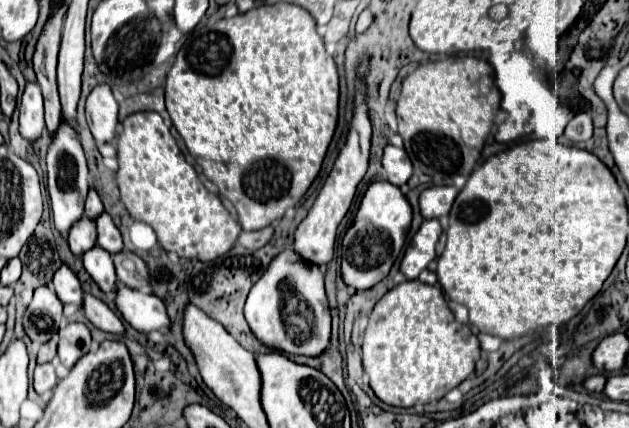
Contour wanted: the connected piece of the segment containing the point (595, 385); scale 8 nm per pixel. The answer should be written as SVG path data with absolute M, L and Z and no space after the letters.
M604 374L590 376L590 378L586 378L586 380L584 380L584 388L586 388L586 390L590 390L590 392L596 392L596 394L600 394L600 392L604 390L606 378L608 378L608 376L604 376Z

